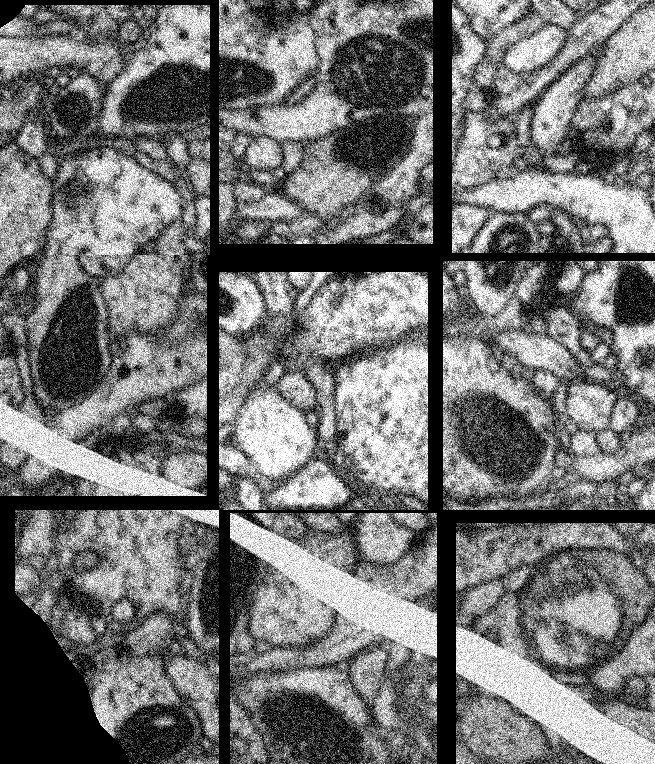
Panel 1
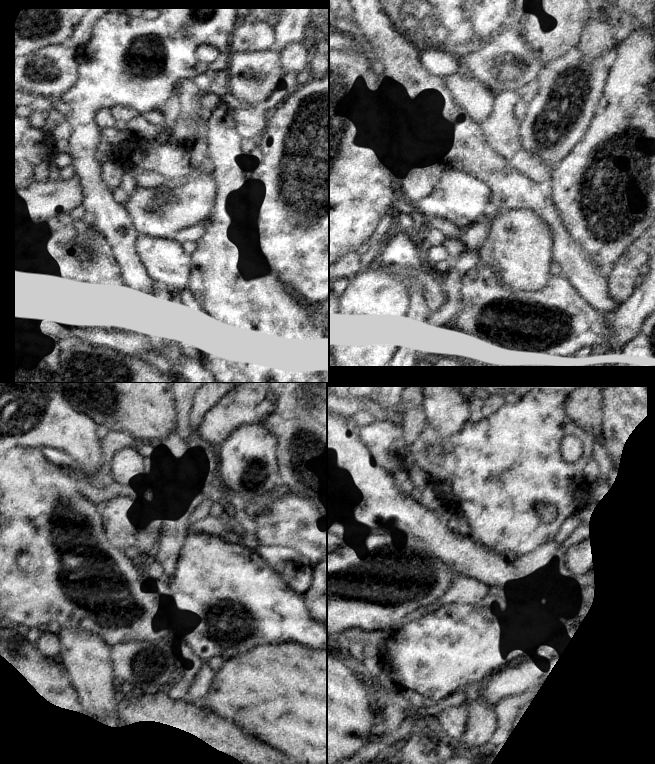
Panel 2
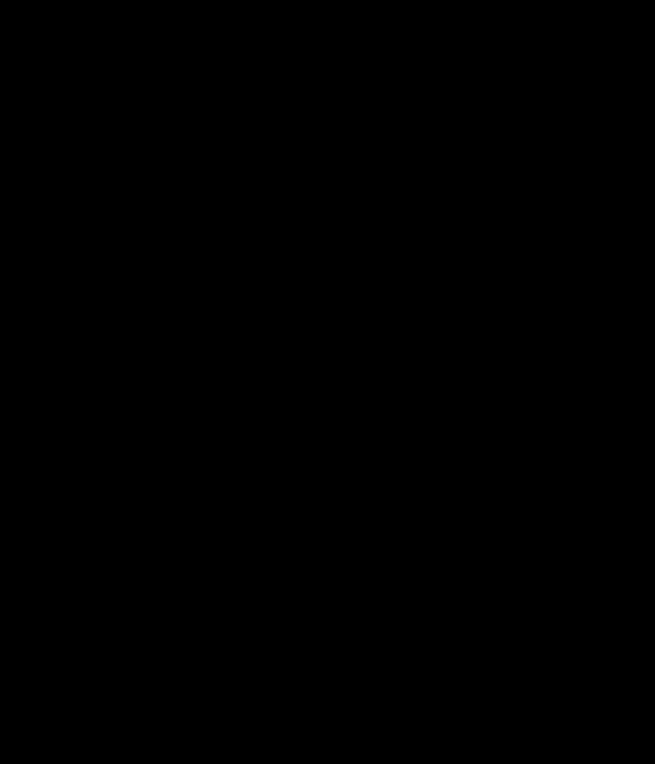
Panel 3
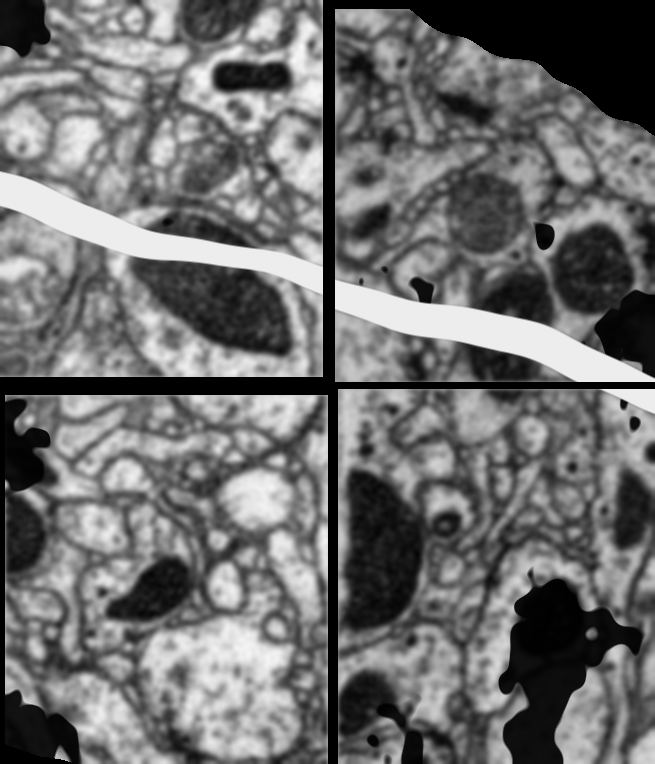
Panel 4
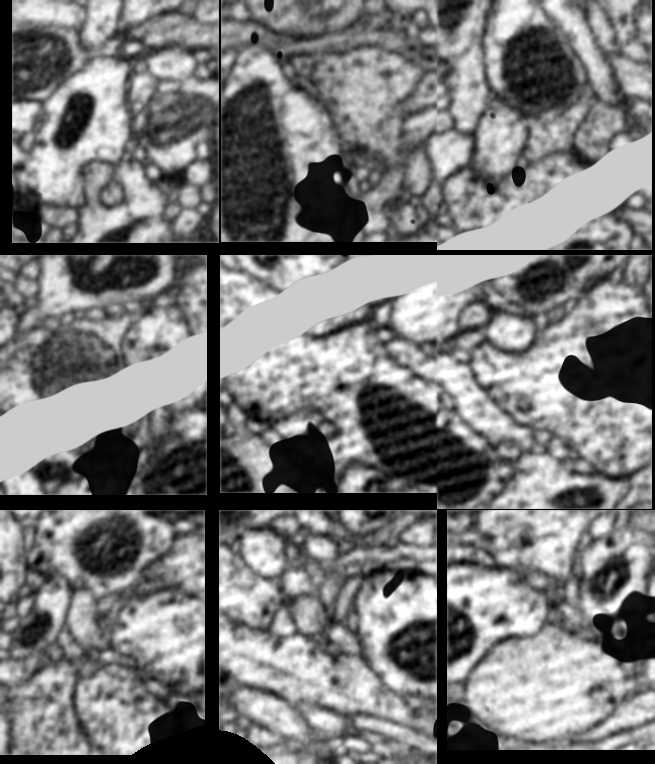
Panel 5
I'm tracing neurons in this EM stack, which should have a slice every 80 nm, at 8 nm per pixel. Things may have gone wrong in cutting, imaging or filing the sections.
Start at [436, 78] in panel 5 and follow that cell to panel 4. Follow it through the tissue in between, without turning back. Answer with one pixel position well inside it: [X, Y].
[71, 438]

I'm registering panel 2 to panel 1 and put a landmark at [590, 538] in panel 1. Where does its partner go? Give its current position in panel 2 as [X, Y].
[371, 10]

